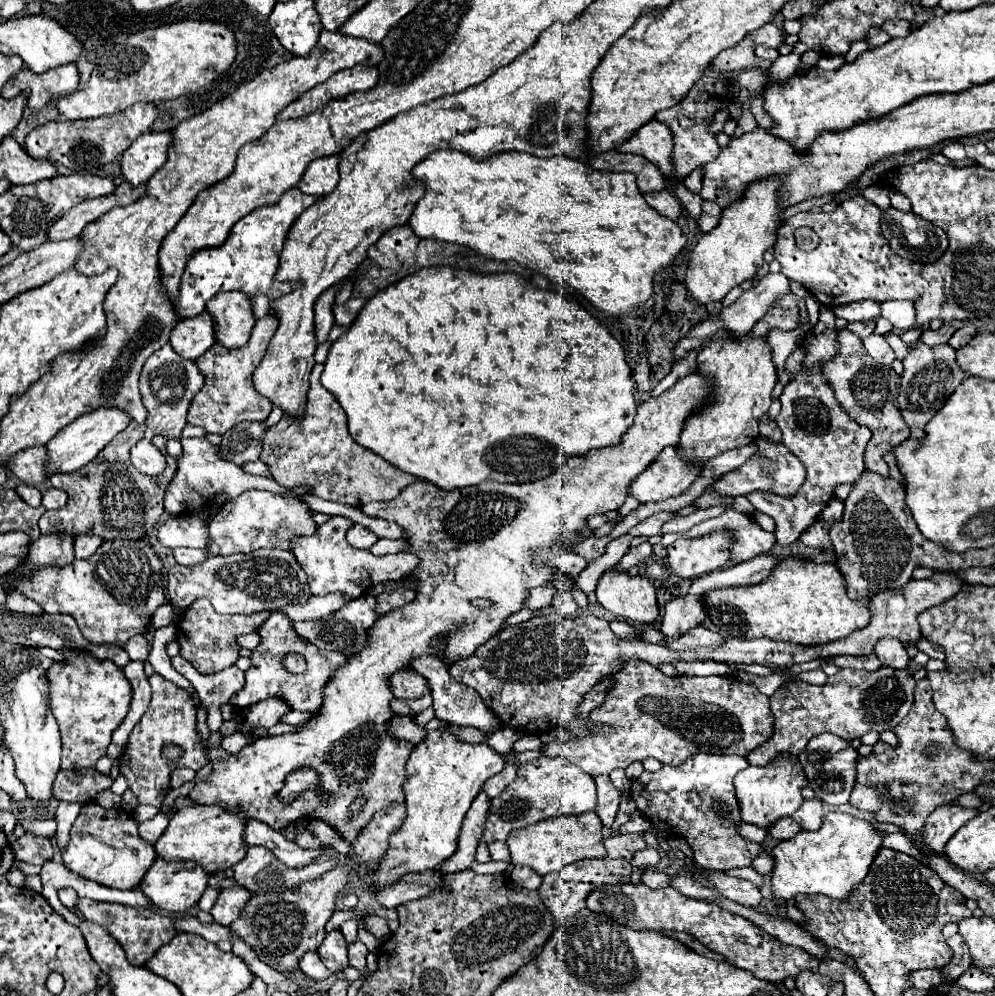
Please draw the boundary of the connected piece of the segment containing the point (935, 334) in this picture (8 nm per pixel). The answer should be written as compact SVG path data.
M944 324L940 330L922 330L922 336L920 336L920 340L924 342L924 344L928 344L928 346L936 346L936 344L944 344L952 334L954 334L954 326L950 326L950 324Z

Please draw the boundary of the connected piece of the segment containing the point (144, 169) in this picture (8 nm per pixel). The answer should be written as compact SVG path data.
M146 132L144 136L138 136L122 154L120 168L124 178L132 186L150 180L152 174L166 162L172 140L172 132Z

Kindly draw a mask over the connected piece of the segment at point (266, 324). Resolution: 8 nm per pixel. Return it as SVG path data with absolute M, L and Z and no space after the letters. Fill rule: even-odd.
M266 314L256 322L256 328L252 330L252 336L246 346L238 350L236 348L228 350L220 344L214 344L208 352L204 352L196 360L204 376L204 388L196 394L196 398L188 408L188 424L202 426L206 432L212 434L224 434L226 430L230 430L240 422L256 422L256 420L262 422L270 414L272 404L252 388L252 372L264 358L268 342L274 336L276 328L278 318L274 314Z

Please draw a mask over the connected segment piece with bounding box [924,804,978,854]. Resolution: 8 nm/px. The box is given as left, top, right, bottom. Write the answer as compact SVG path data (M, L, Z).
M940 806L936 808L924 824L924 842L930 850L936 854L944 854L944 848L948 840L962 828L970 818L974 818L978 812L972 808L956 808L956 806Z

